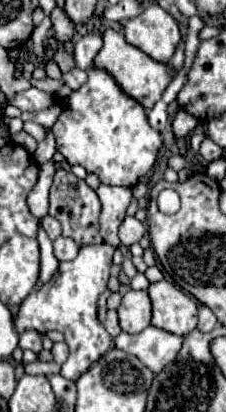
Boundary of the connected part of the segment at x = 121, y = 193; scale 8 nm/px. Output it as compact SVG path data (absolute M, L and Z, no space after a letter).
M101 184L97 188L97 196L103 204L101 236L105 238L107 244L117 248L120 246L120 240L117 238L117 228L123 222L125 210L129 208L129 204L133 200L133 192L131 192L131 188L125 188L125 186Z

